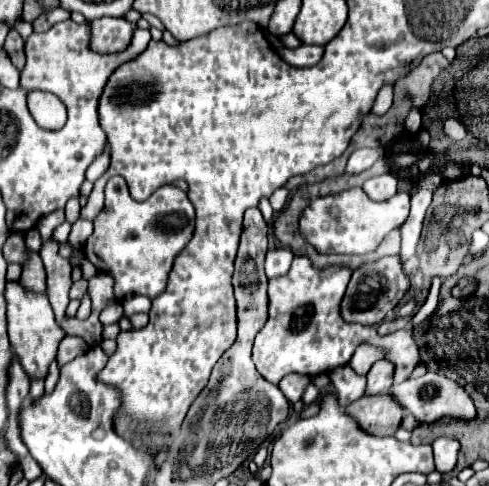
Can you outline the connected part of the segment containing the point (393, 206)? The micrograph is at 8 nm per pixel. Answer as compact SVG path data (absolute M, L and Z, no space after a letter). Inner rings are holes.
M349 188L339 194L329 194L313 200L313 204L309 204L299 216L299 232L319 254L367 254L373 252L391 230L399 228L407 216L407 192L399 192L383 202L373 202L365 198L361 188Z

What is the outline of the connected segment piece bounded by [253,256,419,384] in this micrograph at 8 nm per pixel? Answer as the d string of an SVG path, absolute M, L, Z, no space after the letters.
M295 256L287 274L269 280L269 320L259 330L259 334L255 338L255 346L253 346L253 362L255 362L259 374L265 380L269 380L271 384L279 384L279 380L283 376L293 374L293 372L305 374L305 376L317 376L317 374L329 372L333 368L349 364L351 356L355 354L357 346L361 346L361 344L371 344L371 346L387 350L385 352L385 360L393 362L393 366L395 366L395 374L393 374L393 382L395 384L399 384L399 382L409 378L411 370L419 364L419 348L417 348L417 344L415 344L415 340L411 336L411 328L403 328L403 330L397 330L393 334L379 336L375 326L347 324L345 320L341 320L339 304L341 304L341 298L345 294L349 278L351 278L351 270L349 268L331 266L331 268L319 270L319 268L311 266L309 260L305 260L301 256Z

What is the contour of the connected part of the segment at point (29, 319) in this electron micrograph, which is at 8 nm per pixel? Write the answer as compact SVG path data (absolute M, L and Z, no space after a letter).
M13 280L13 282L7 282L5 286L5 300L7 300L9 340L21 366L25 366L25 372L29 374L29 378L45 378L47 368L57 354L57 346L65 336L65 332L55 322L53 308L49 304L47 294L33 292L25 288L19 280Z

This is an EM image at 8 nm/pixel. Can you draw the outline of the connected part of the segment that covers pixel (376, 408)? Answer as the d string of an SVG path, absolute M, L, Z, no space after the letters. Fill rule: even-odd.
M387 394L363 396L349 404L345 412L371 436L393 436L403 418L403 408L397 408Z

